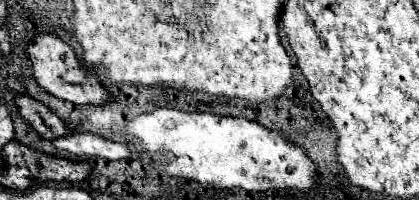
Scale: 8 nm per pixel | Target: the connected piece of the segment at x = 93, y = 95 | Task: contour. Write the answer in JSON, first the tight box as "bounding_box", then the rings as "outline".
{"bounding_box":[25,33,111,105],"outline":[[[39,33],[39,35],[35,35],[35,41],[25,47],[25,53],[27,53],[27,57],[31,61],[31,67],[33,67],[33,79],[49,95],[53,95],[57,99],[63,99],[63,101],[79,103],[79,105],[83,105],[83,103],[101,105],[101,103],[111,99],[111,95],[99,83],[99,79],[95,75],[91,75],[89,71],[85,71],[77,63],[77,57],[75,57],[73,49],[65,41],[61,41],[55,33]]]}

